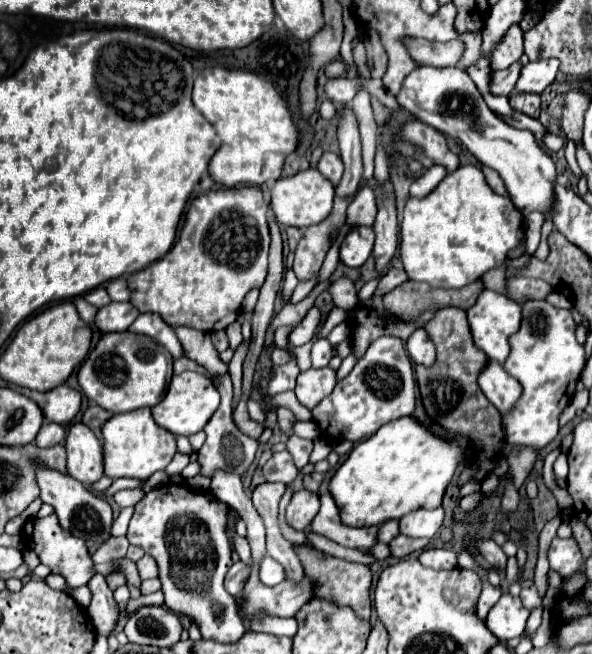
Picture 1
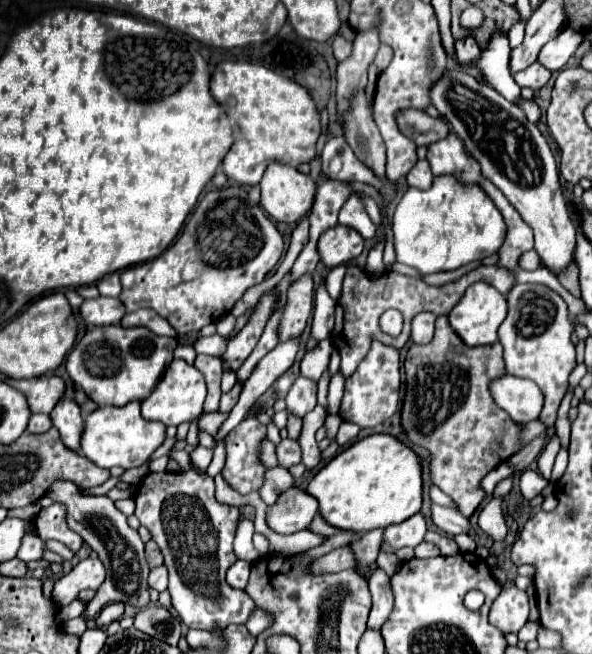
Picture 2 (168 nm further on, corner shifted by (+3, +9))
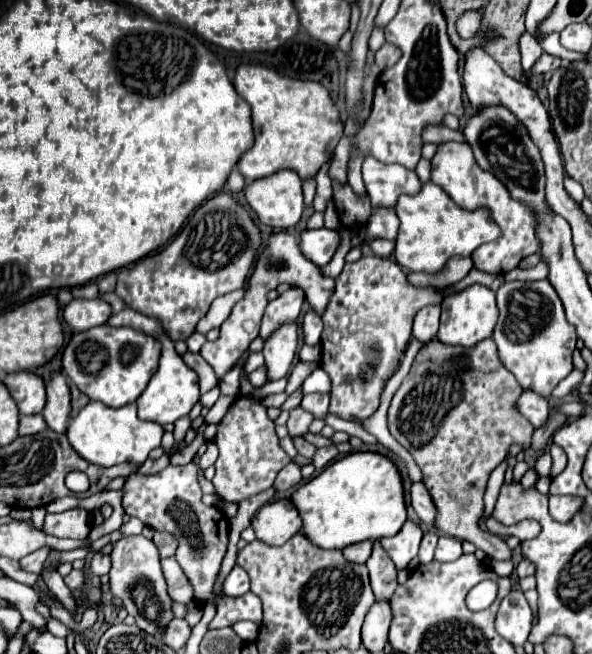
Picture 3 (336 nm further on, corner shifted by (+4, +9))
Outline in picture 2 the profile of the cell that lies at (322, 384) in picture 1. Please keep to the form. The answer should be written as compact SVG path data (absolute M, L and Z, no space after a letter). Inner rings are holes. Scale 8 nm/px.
M299 377L287 393L287 409L295 417L305 417L317 405L317 383L307 377Z

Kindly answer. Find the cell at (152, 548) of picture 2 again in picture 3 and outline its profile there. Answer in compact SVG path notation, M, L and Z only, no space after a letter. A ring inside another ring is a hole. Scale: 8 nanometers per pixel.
M154 533L152 541L156 543L158 551L162 557L172 557L174 551L176 551L176 539L172 539L172 535L164 535L164 533Z

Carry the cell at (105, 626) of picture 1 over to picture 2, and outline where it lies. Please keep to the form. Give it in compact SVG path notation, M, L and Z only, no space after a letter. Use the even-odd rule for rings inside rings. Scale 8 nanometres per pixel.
M87 557L79 561L71 573L63 575L55 581L55 589L52 592L52 599L58 607L69 605L79 592L87 589L99 589L105 581L105 567L99 559Z

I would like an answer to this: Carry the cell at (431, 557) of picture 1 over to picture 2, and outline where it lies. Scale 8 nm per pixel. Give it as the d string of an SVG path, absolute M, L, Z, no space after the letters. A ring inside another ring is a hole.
M423 541L415 547L415 557L437 557L437 555L439 555L439 547L433 543Z

